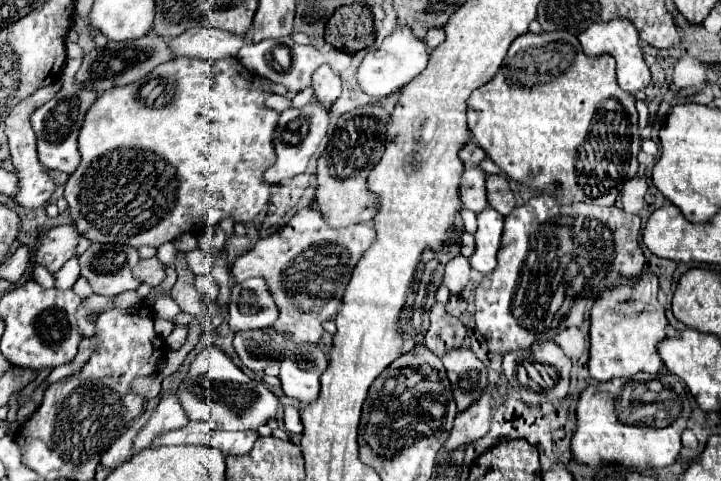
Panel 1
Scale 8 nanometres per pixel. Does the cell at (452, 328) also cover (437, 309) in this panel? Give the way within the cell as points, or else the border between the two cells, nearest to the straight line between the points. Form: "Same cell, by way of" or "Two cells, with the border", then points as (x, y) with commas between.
Same cell, by way of (441, 321)

